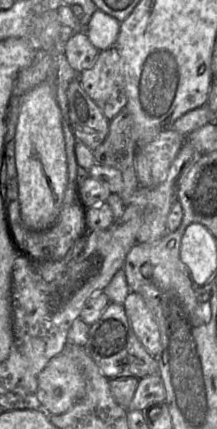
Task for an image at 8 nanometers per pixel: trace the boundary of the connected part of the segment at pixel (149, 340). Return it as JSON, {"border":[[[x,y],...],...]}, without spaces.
{"border":[[[130,292],[123,305],[131,327],[141,344],[151,356],[159,357],[160,331],[143,297],[136,292]]]}

